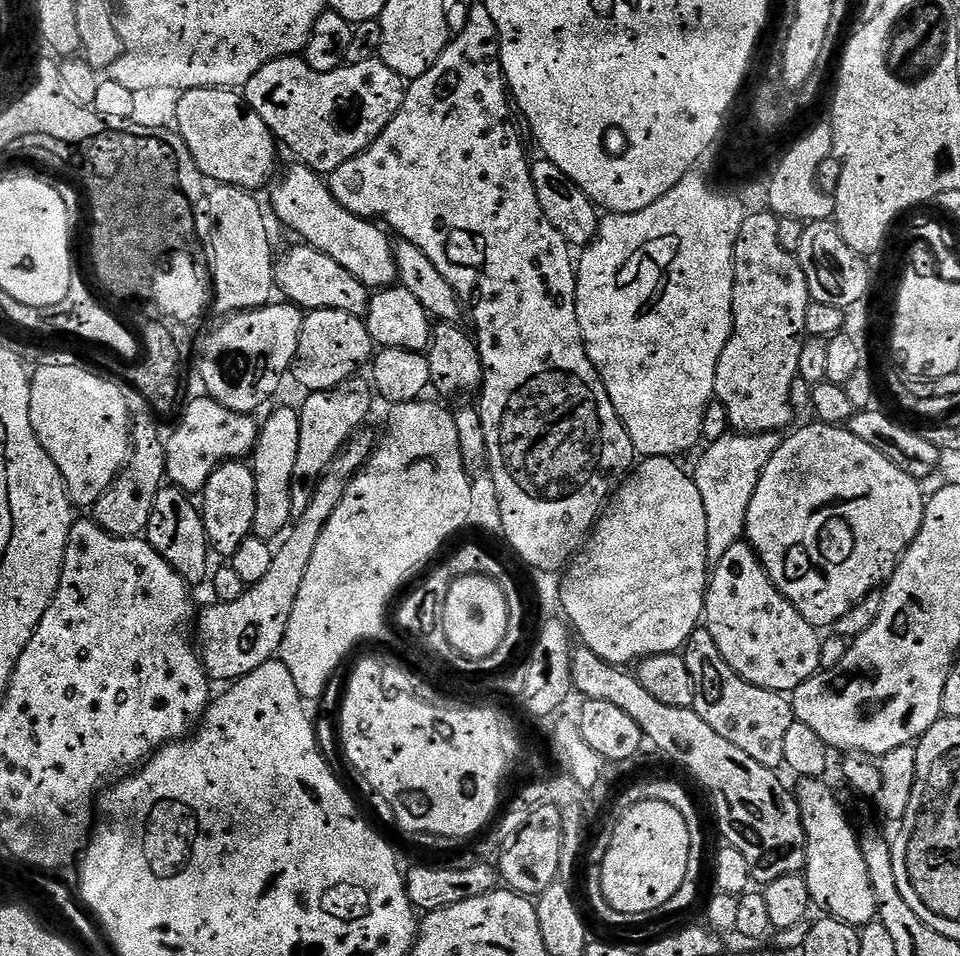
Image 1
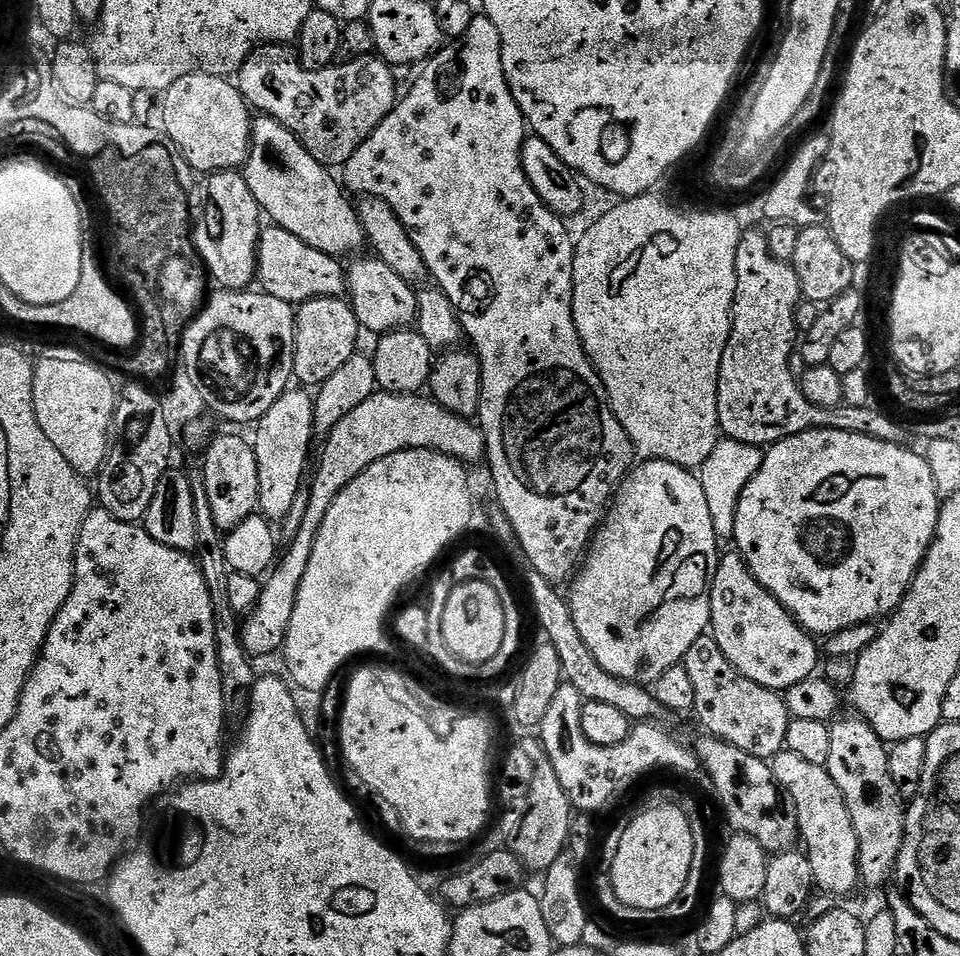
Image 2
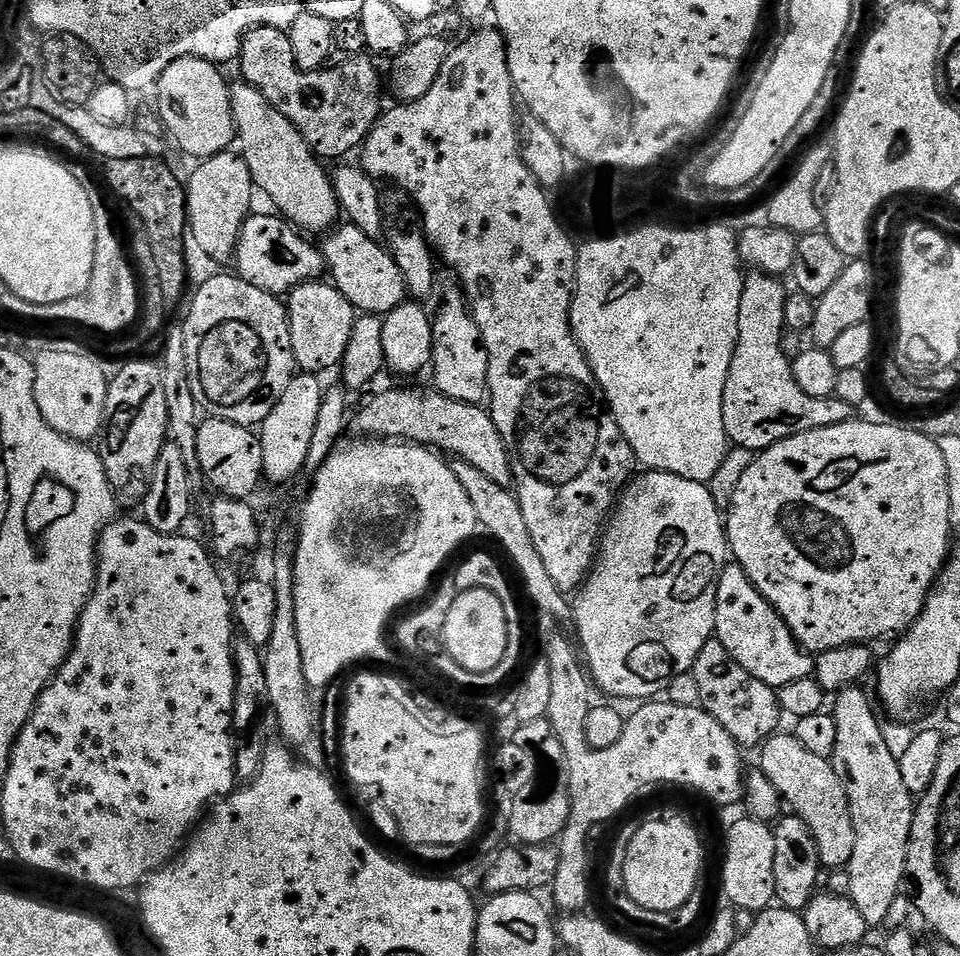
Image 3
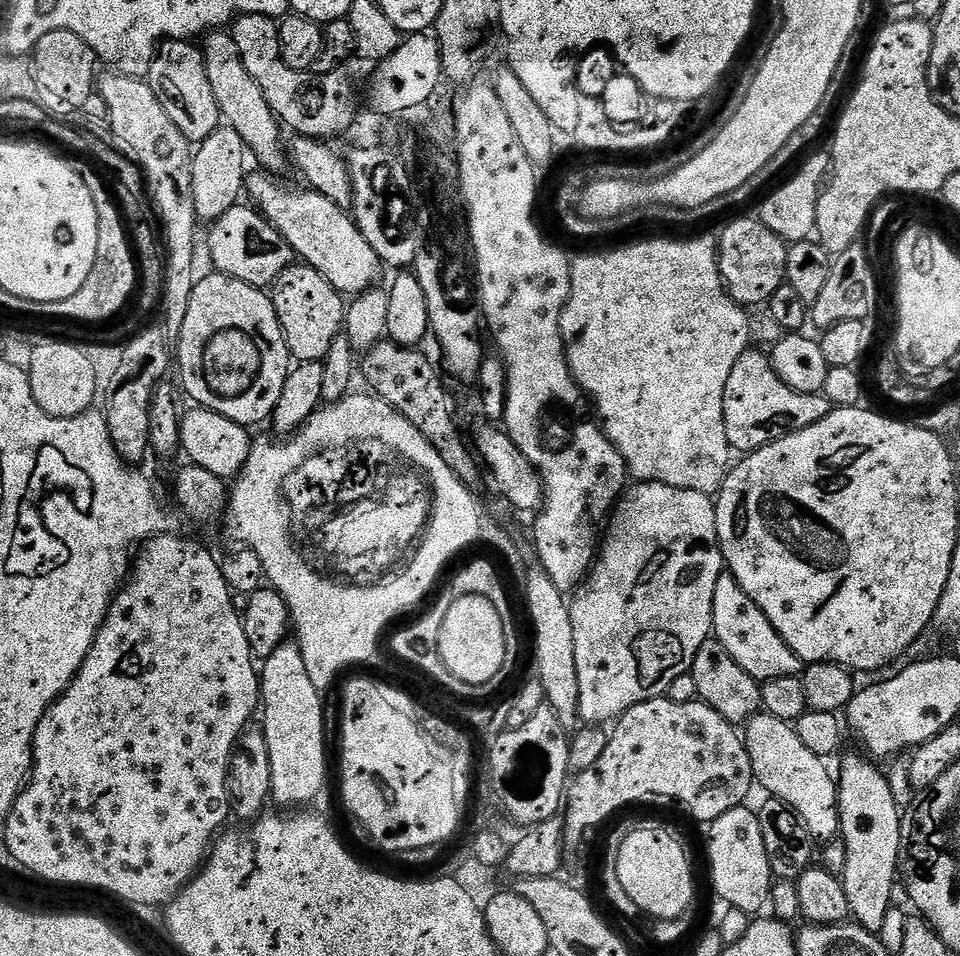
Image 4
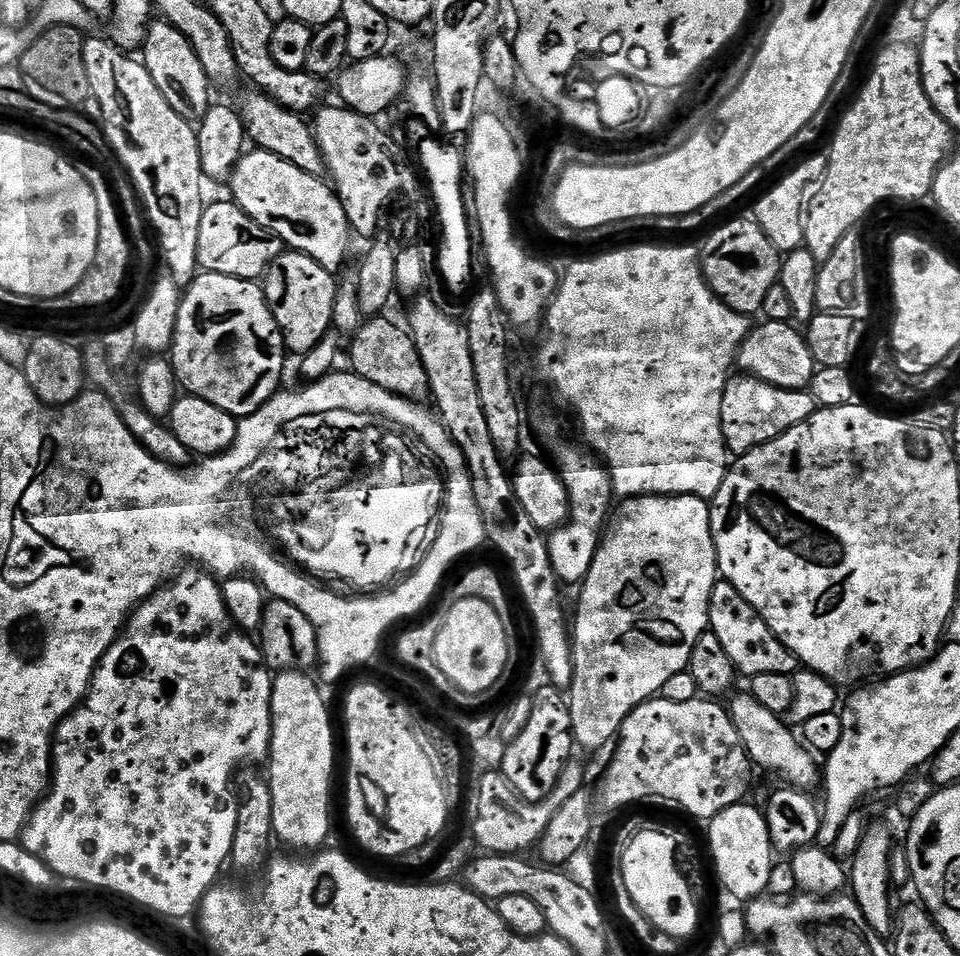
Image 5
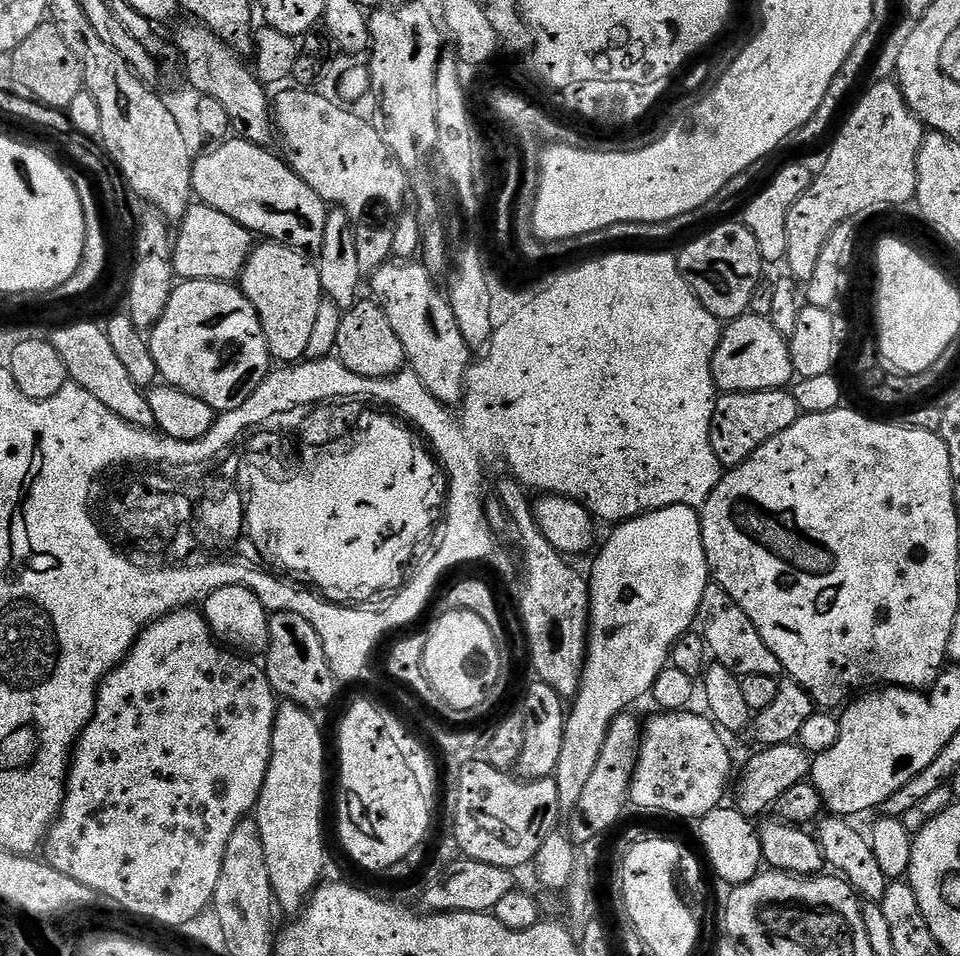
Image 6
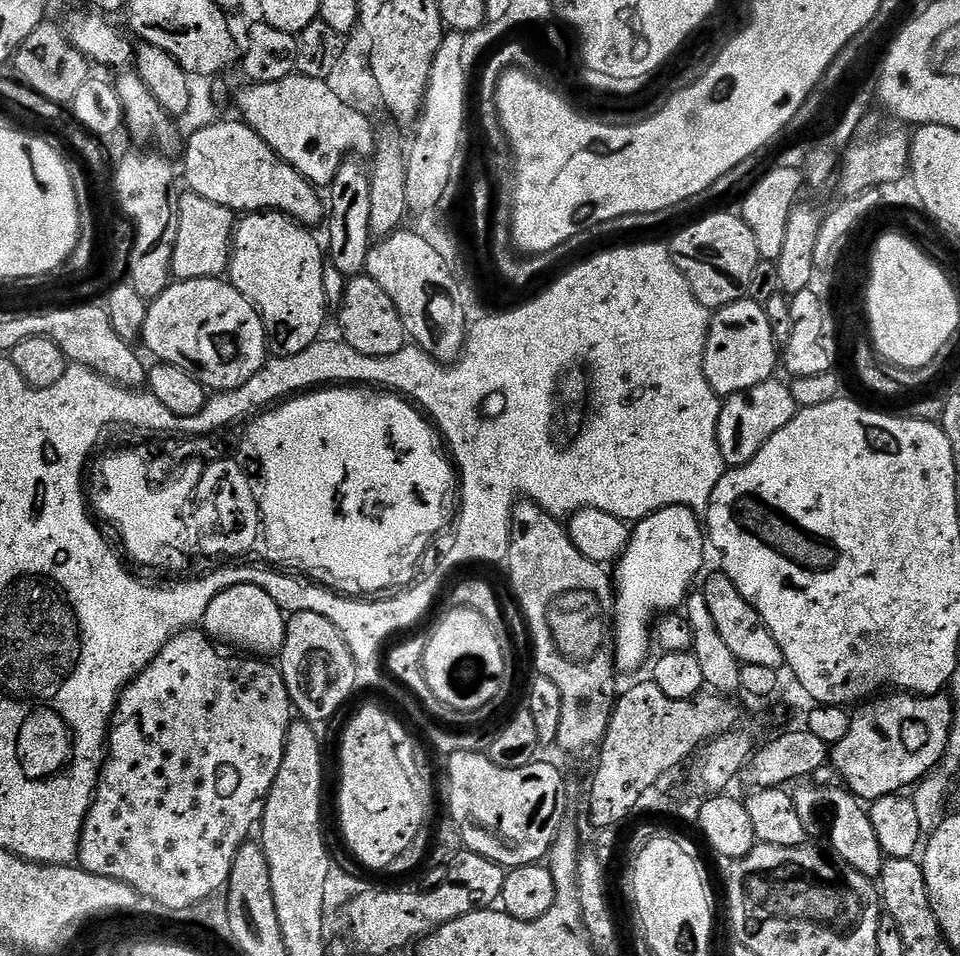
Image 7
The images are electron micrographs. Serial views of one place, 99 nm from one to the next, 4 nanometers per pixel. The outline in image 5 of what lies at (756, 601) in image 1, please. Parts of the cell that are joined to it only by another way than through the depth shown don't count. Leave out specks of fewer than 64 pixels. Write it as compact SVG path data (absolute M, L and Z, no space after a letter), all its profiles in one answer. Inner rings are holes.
M717 579L714 590L710 594L710 610L708 626L722 644L726 656L730 658L735 671L751 678L758 674L786 674L792 676L797 671L798 661L795 654L772 633L770 626L760 617L758 610L734 590L729 580Z

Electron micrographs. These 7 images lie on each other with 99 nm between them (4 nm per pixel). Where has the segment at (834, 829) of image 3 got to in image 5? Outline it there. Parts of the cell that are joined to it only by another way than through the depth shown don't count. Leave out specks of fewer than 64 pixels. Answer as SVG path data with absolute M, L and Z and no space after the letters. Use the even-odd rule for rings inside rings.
M740 692L736 696L740 699L740 704L729 703L729 716L734 722L735 729L738 730L738 738L742 738L753 765L757 769L765 768L768 772L777 772L784 779L781 781L793 788L809 790L808 788L814 787L815 784L817 787L822 776L821 769L819 767L816 769L817 757L801 743L797 733L795 736L791 732L793 729L781 717L767 710L751 696L751 693Z

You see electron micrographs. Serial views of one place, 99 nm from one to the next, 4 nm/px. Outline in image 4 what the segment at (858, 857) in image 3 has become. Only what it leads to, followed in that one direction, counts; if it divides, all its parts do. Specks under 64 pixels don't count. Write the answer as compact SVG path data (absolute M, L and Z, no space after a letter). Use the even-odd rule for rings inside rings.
M861 755L846 757L840 772L838 768L840 836L844 840L842 879L851 919L867 932L879 934L886 910L894 904L892 887L898 884L902 808L896 805L891 782L867 755Z

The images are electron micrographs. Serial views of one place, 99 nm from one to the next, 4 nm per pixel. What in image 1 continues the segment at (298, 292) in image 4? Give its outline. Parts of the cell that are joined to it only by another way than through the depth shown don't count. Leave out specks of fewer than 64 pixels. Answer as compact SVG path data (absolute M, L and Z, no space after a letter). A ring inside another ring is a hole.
M318 310L317 312L308 312L302 322L302 334L298 338L298 350L296 358L292 362L290 369L291 379L296 379L304 387L305 393L325 392L342 382L353 379L360 367L367 365L374 356L374 345L368 325L361 317L354 314L346 314L342 310Z

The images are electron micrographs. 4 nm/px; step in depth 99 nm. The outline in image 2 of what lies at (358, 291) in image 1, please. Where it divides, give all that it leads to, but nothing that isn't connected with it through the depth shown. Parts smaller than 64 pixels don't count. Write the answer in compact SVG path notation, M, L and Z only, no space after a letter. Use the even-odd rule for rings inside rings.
M275 226L261 231L256 251L256 280L267 296L293 306L314 298L343 297L348 287L345 265L337 257L322 254L322 250L314 250L314 246L306 246L302 238L294 238L294 234Z

